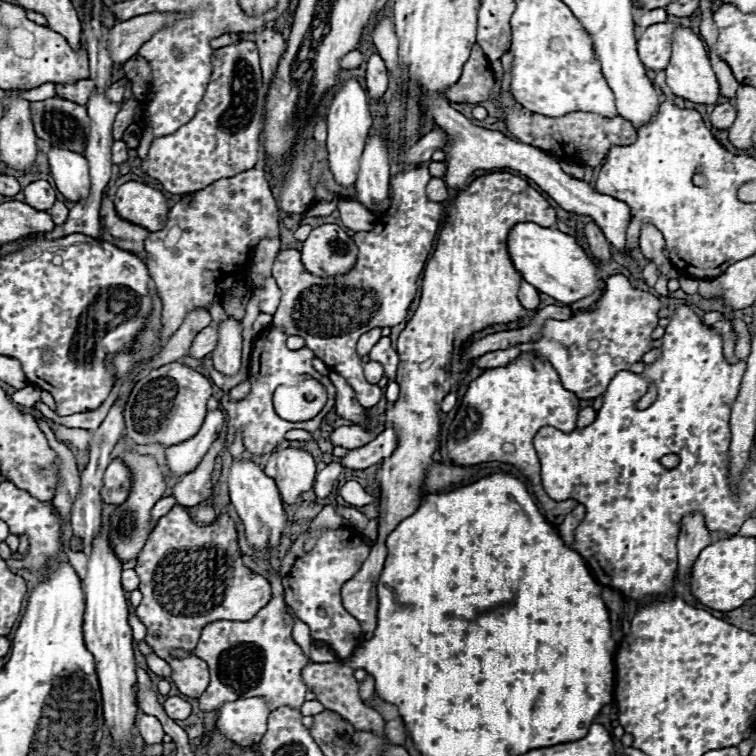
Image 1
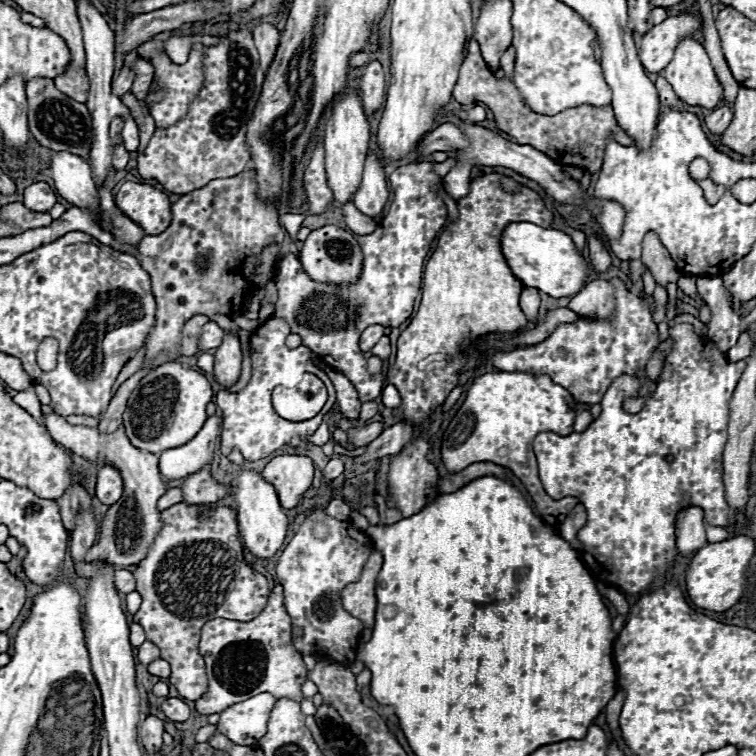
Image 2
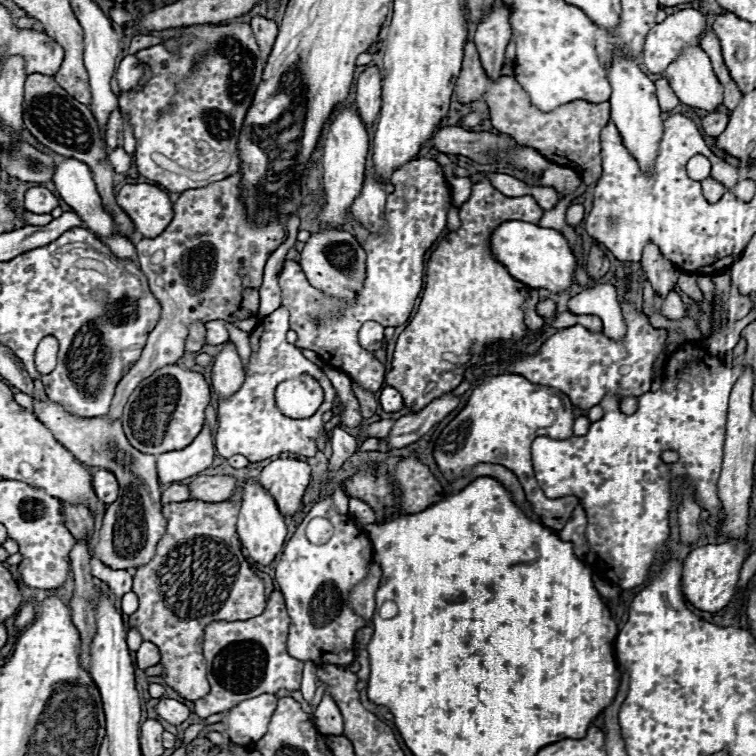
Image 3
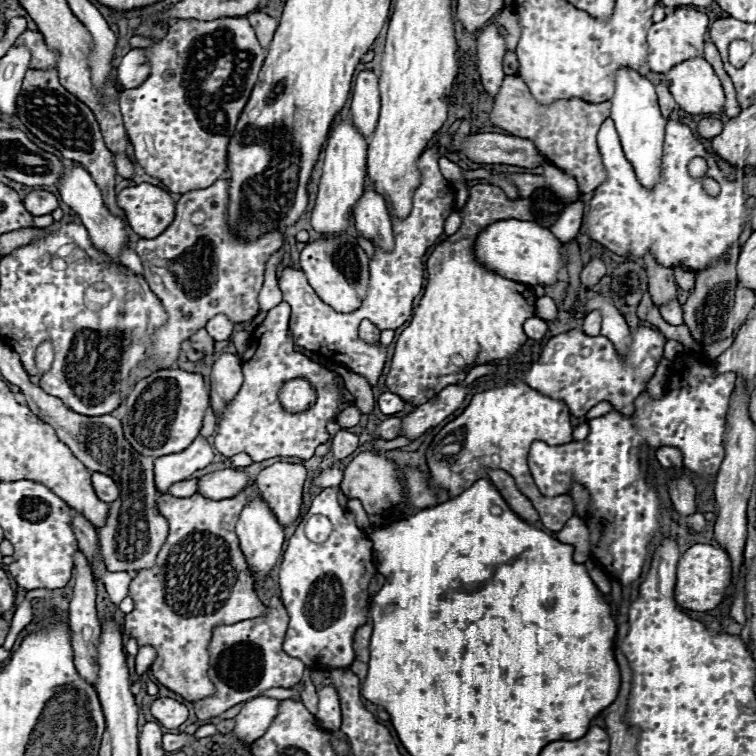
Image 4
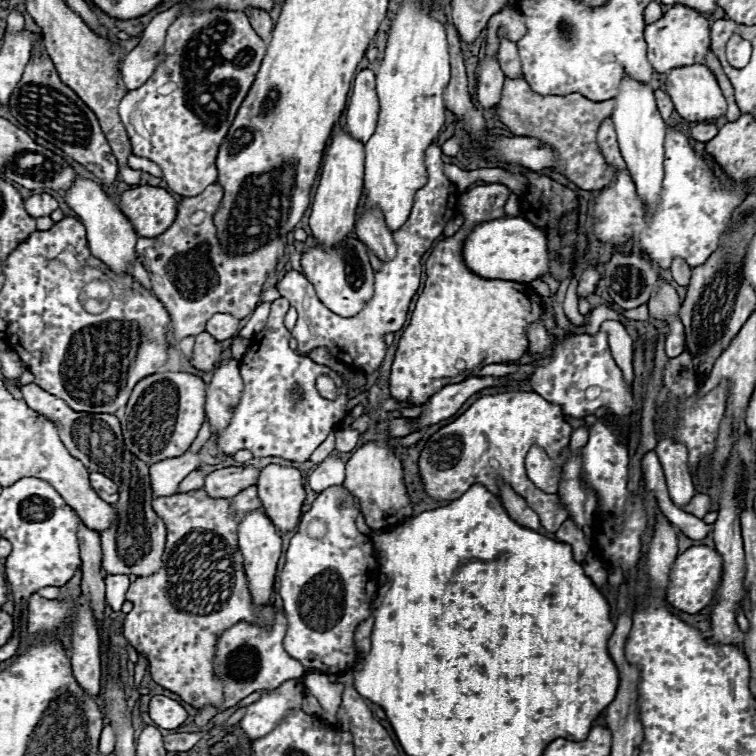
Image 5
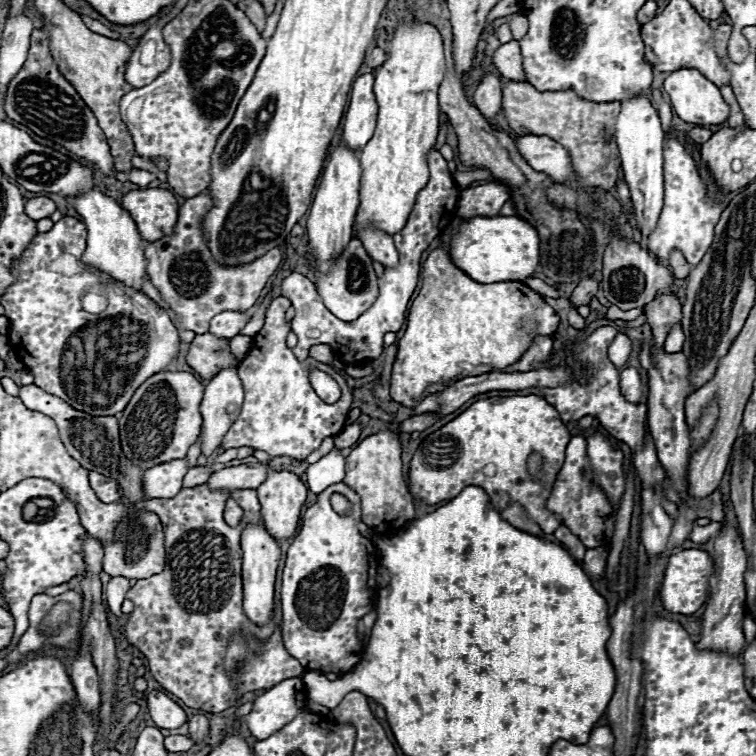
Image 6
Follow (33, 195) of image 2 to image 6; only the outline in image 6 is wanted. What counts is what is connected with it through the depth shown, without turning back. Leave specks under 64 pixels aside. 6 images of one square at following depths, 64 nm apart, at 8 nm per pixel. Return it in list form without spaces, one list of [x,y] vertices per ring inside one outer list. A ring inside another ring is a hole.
[[[38,196],[38,198],[30,198],[26,202],[26,214],[32,220],[40,220],[40,218],[48,218],[52,212],[56,210],[56,204],[48,198],[48,196]]]

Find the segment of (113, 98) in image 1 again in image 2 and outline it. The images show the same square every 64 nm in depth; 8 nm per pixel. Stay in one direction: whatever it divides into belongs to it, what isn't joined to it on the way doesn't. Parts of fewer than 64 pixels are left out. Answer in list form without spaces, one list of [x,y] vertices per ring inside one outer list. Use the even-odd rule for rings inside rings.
[[[124,66],[122,68],[122,72],[120,72],[120,76],[116,78],[116,82],[114,82],[114,88],[112,88],[112,94],[116,94],[116,96],[122,96],[122,94],[126,94],[126,92],[130,92],[130,86],[132,86],[132,80],[134,80],[134,74]]]

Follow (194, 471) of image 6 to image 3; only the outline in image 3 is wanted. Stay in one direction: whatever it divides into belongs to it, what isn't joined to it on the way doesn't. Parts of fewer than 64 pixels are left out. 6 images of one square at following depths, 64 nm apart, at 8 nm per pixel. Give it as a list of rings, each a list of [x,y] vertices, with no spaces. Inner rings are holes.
[[[172,484],[172,486],[168,486],[162,492],[162,504],[168,504],[168,502],[184,502],[188,498],[190,498],[188,486],[182,486],[182,484]]]

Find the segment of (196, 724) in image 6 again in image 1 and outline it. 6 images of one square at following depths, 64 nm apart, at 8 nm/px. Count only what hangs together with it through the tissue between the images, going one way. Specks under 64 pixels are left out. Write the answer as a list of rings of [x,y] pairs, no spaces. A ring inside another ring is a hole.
[[[270,570],[268,578],[272,584],[274,598],[254,618],[250,618],[248,622],[220,620],[208,624],[202,630],[194,654],[206,660],[210,666],[210,686],[198,698],[200,710],[204,712],[218,710],[224,702],[252,696],[264,698],[270,710],[276,710],[276,706],[292,706],[300,710],[304,704],[308,688],[302,682],[300,674],[310,660],[292,638],[294,620],[290,614],[286,614],[280,574]]]

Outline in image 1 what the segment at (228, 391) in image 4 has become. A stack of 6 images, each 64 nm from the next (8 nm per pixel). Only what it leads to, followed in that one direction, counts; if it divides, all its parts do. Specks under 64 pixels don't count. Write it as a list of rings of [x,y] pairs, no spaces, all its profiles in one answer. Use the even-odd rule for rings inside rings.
[[[226,316],[218,330],[218,344],[212,352],[214,368],[222,374],[236,374],[240,370],[240,356],[242,356],[242,324],[234,316]]]

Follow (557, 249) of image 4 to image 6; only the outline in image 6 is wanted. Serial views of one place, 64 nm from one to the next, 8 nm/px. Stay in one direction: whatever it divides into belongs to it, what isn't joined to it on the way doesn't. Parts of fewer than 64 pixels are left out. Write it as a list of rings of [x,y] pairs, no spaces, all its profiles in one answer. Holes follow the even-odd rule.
[[[494,216],[464,220],[456,230],[442,234],[442,242],[448,246],[450,256],[458,268],[470,278],[490,284],[506,280],[526,280],[540,266],[540,236],[536,228],[518,216]]]

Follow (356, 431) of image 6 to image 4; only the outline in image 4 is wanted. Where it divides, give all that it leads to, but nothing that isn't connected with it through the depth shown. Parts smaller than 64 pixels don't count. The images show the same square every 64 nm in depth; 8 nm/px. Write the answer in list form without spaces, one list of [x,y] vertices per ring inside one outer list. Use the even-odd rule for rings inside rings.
[[[340,430],[332,438],[332,458],[334,460],[342,460],[342,458],[350,456],[356,448],[358,448],[358,436],[348,430]]]

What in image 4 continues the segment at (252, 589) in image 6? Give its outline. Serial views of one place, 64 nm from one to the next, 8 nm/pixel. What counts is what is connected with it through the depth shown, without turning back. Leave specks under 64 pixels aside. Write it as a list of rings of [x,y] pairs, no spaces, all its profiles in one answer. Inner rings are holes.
[[[256,494],[256,498],[252,498],[252,502],[248,502],[248,506],[244,506],[244,510],[240,514],[240,520],[236,524],[236,534],[240,538],[240,548],[246,556],[246,562],[250,566],[250,570],[254,572],[254,576],[258,576],[258,578],[268,576],[268,572],[274,568],[278,556],[282,554],[284,526],[278,522],[278,518],[270,510],[268,502],[260,494]]]

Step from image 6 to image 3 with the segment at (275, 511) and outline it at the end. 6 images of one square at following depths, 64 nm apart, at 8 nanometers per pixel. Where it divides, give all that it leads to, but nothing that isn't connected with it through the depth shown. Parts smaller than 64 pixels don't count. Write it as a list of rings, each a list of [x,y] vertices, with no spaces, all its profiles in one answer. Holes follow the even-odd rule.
[[[278,458],[260,472],[258,482],[270,490],[278,510],[292,516],[310,484],[310,464],[296,458]]]

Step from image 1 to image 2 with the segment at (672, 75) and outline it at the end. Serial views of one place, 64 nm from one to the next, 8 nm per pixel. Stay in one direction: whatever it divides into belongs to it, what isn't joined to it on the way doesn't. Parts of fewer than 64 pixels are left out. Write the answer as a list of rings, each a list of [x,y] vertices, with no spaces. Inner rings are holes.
[[[682,38],[676,46],[676,52],[674,52],[674,58],[672,62],[662,70],[662,76],[672,84],[674,92],[678,94],[680,100],[684,100],[686,104],[692,104],[692,106],[702,106],[702,108],[716,108],[718,102],[722,100],[722,86],[710,66],[710,60],[706,56],[706,50],[704,46],[694,40],[694,38]]]

